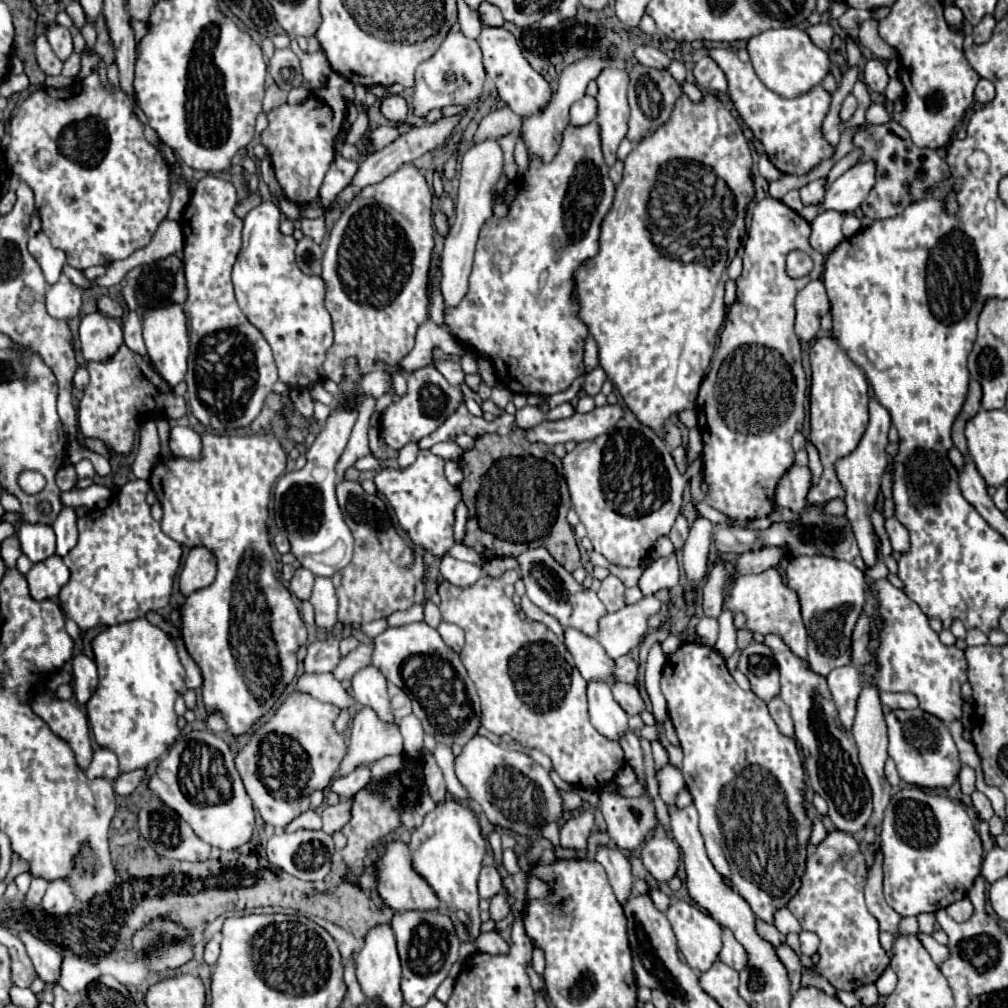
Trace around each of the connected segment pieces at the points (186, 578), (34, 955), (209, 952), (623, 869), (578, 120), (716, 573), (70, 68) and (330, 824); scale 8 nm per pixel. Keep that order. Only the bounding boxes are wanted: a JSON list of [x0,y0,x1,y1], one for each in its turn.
[[179,546,217,596],[19,932,61,984],[205,938,219,966],[595,846,633,904],[569,96,597,126],[703,562,725,618],[63,52,81,78],[321,800,353,834]]

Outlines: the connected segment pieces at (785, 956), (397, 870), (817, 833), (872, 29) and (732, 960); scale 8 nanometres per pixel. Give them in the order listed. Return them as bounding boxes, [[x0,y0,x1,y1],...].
[[777,944,801,992],[377,842,441,912],[811,818,827,846],[859,18,897,60],[719,928,747,970]]

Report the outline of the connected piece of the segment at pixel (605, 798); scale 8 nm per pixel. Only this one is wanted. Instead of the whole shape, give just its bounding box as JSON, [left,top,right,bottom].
[599,792,659,850]

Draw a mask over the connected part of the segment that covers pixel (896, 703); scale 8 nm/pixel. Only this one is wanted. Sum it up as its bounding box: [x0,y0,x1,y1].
[881,692,917,710]

